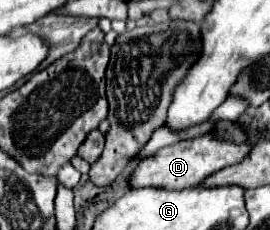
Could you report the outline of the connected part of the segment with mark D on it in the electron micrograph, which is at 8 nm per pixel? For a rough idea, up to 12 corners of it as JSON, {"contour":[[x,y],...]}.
{"contour":[[211,133],[159,149],[127,179],[181,191],[239,163],[251,141]]}

